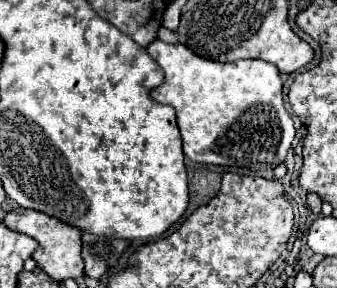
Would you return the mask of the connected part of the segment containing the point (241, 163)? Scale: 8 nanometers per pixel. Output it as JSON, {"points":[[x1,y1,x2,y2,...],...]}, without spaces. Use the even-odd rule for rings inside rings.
{"points":[[164,41,150,43,146,51,164,71,162,85,154,87,150,97,176,109,176,119,184,141,184,155,188,159,196,163,244,167,250,171,274,169,276,165,284,163,284,157,294,139,294,125,282,101,282,79,276,65,260,59,242,59,234,63,206,61,184,45,168,45]]}

